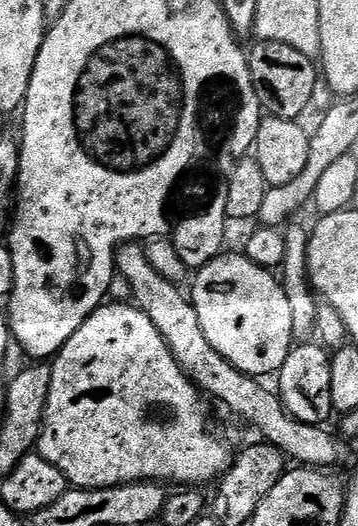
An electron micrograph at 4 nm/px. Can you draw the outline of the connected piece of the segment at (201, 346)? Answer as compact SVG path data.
M127 242L119 244L114 254L114 267L120 280L126 283L126 288L130 291L129 299L133 301L137 307L141 308L144 314L148 314L148 318L152 318L152 326L156 326L156 330L160 330L160 334L164 338L164 342L168 346L168 350L172 350L174 360L182 368L182 373L187 376L192 383L197 386L199 392L205 394L211 401L219 400L224 407L230 412L235 412L242 420L247 420L254 428L262 431L261 439L265 443L270 444L273 448L279 448L282 455L291 461L297 462L302 466L309 466L315 470L333 469L333 464L338 464L342 460L342 444L341 439L334 440L334 436L330 432L325 432L325 427L316 424L305 424L296 418L292 418L292 414L288 414L288 410L282 405L277 391L265 388L265 383L259 382L255 377L246 376L239 370L234 368L226 359L220 355L212 346L212 342L208 342L208 338L204 338L204 330L200 330L200 318L194 309L193 299L189 295L186 296L181 292L179 285L175 281L164 278L164 274L160 274L160 270L156 270L156 266L152 266L149 251L141 243Z

